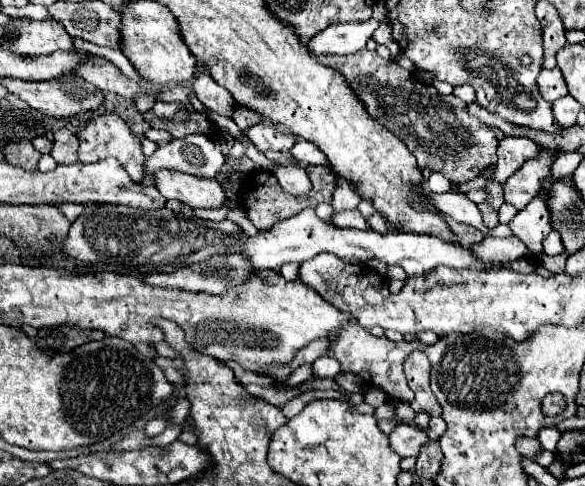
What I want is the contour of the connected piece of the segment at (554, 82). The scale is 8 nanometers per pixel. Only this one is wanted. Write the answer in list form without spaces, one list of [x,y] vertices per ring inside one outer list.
[[[559,68],[541,70],[541,74],[539,74],[539,78],[537,78],[537,86],[539,86],[541,96],[543,96],[547,102],[553,102],[553,100],[563,98],[565,94],[569,94],[567,84],[565,84],[563,74],[561,74]]]

